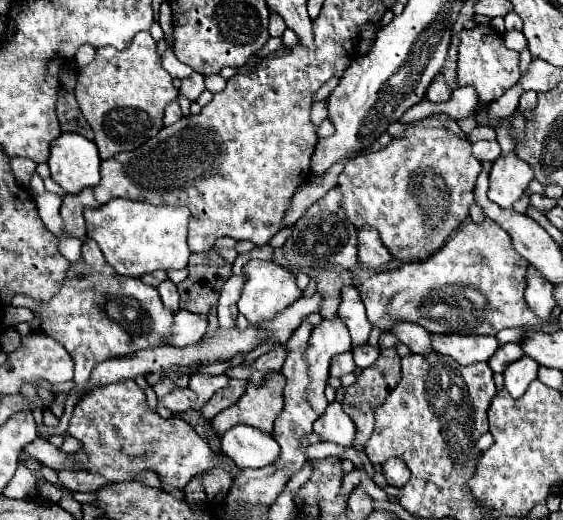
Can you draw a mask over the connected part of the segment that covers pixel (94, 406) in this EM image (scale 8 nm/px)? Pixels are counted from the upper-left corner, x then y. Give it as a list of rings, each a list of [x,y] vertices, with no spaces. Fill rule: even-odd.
[[[135,381],[107,385],[107,389],[95,389],[91,397],[83,397],[83,401],[79,401],[73,409],[67,433],[83,443],[79,469],[103,473],[109,481],[129,481],[135,479],[137,473],[151,469],[171,487],[185,489],[195,475],[225,463],[231,463],[231,479],[243,471],[225,455],[211,453],[211,447],[183,419],[161,419],[159,413],[151,411],[147,407],[145,393]]]

